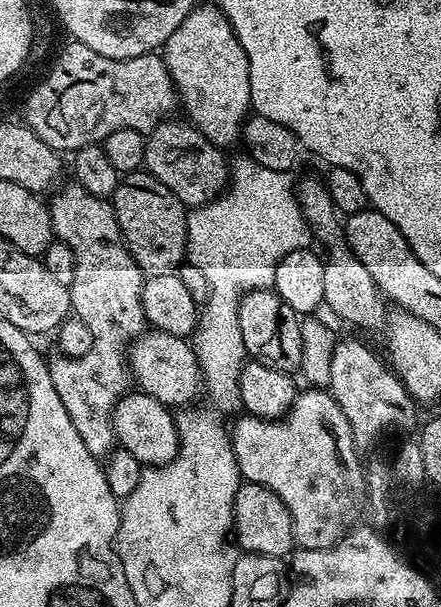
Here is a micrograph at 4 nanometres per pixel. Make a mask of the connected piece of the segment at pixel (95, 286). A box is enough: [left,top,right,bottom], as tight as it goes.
[48,182,148,461]

